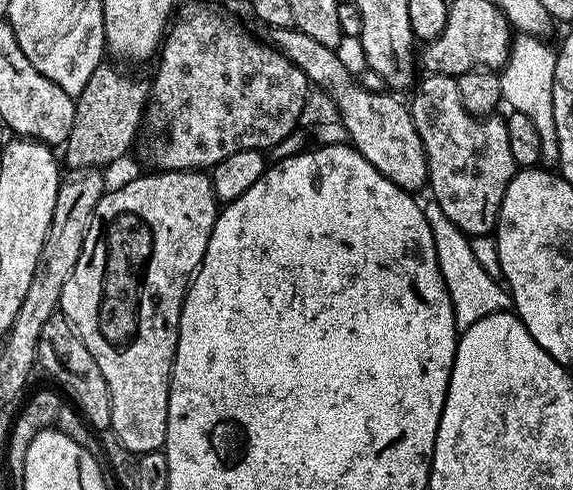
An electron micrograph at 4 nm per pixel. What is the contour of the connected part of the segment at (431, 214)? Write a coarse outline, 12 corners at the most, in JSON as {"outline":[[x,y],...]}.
{"outline":[[435,201],[422,207],[456,331],[511,310],[472,239]]}

